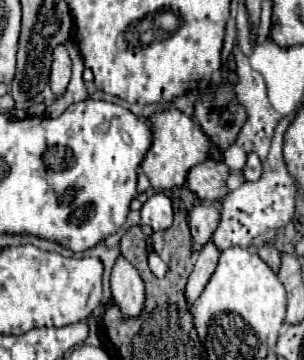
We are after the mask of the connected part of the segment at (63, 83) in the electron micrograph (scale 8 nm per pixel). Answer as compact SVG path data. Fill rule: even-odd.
M58 45L54 49L54 61L52 61L52 73L50 73L50 87L56 97L66 93L66 87L72 77L72 63L64 45Z

